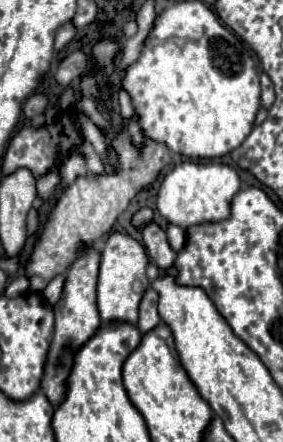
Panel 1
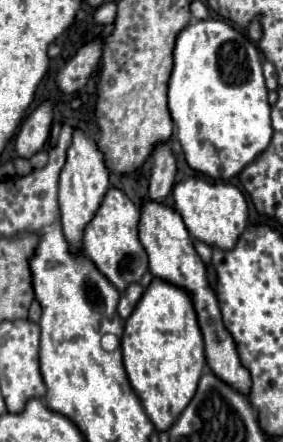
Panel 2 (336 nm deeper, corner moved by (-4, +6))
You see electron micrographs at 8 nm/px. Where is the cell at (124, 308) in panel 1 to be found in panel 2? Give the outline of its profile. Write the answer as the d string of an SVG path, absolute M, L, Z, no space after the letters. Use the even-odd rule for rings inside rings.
M111 187L93 219L87 223L83 231L83 251L85 255L97 265L97 269L119 289L123 291L127 285L141 281L141 277L147 273L147 253L139 241L137 233L137 221L139 221L139 209L137 205L117 187Z

